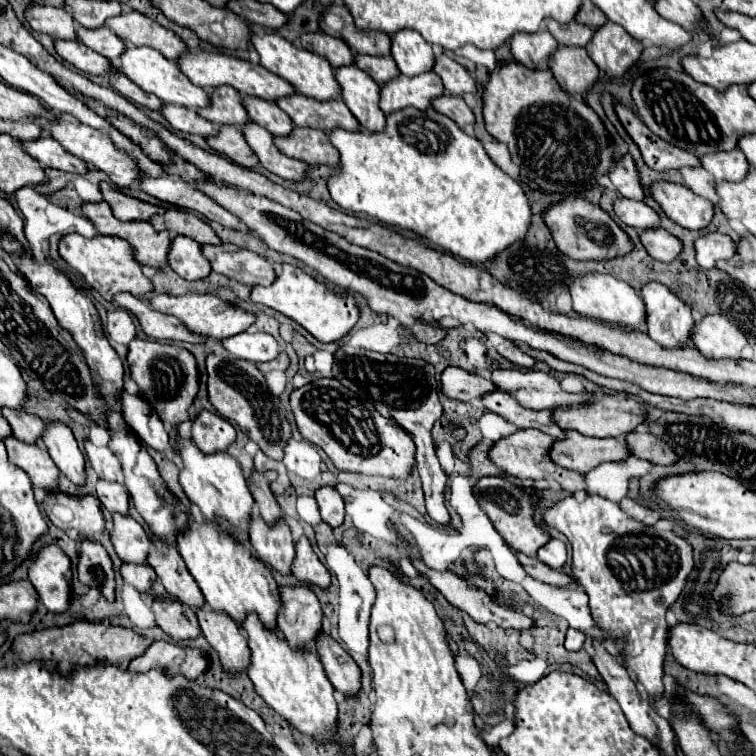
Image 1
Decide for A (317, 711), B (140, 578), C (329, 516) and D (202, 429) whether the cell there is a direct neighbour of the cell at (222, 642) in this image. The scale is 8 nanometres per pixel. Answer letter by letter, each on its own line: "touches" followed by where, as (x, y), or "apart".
A: touches (247, 645)
B: apart
C: apart
D: apart

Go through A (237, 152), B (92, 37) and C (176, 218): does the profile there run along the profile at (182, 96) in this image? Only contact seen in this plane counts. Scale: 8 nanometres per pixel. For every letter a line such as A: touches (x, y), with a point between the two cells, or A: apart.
A: apart
B: touches (120, 54)
C: apart

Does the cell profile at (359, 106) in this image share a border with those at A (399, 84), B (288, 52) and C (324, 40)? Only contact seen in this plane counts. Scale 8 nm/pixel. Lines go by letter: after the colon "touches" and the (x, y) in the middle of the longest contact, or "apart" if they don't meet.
A: touches (378, 100)
B: touches (337, 83)
C: touches (342, 66)

